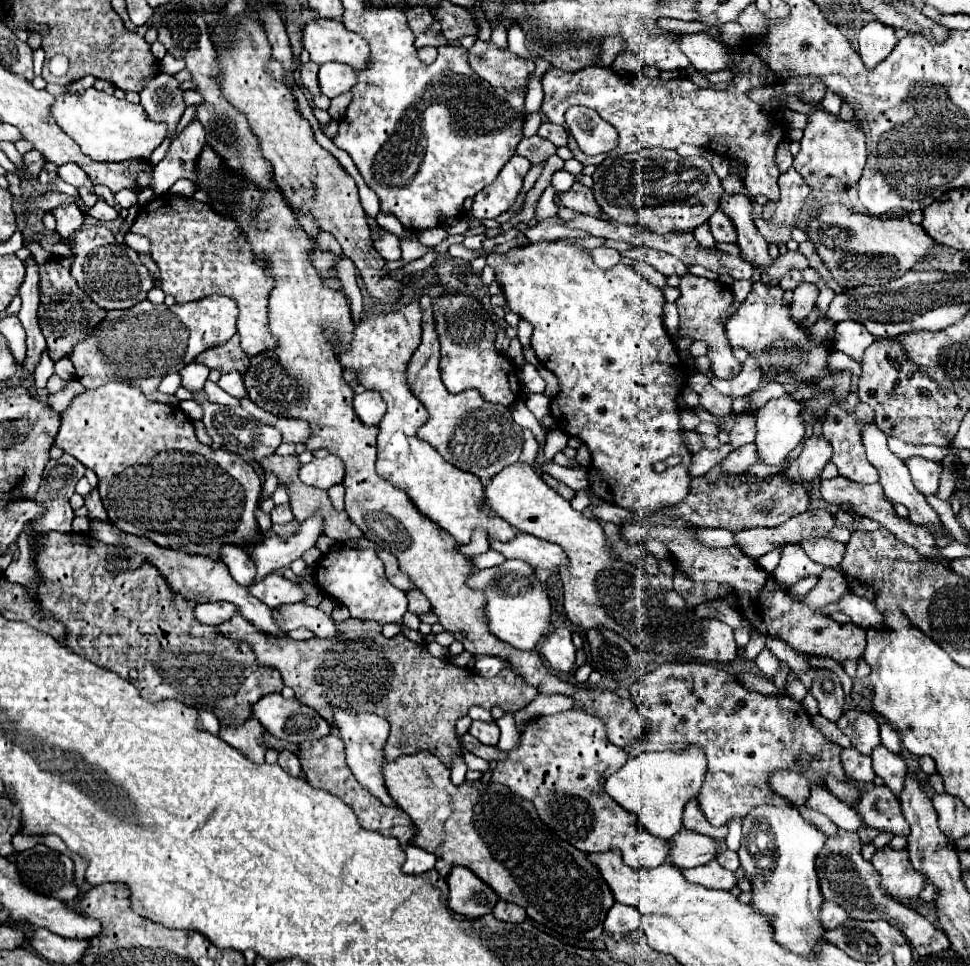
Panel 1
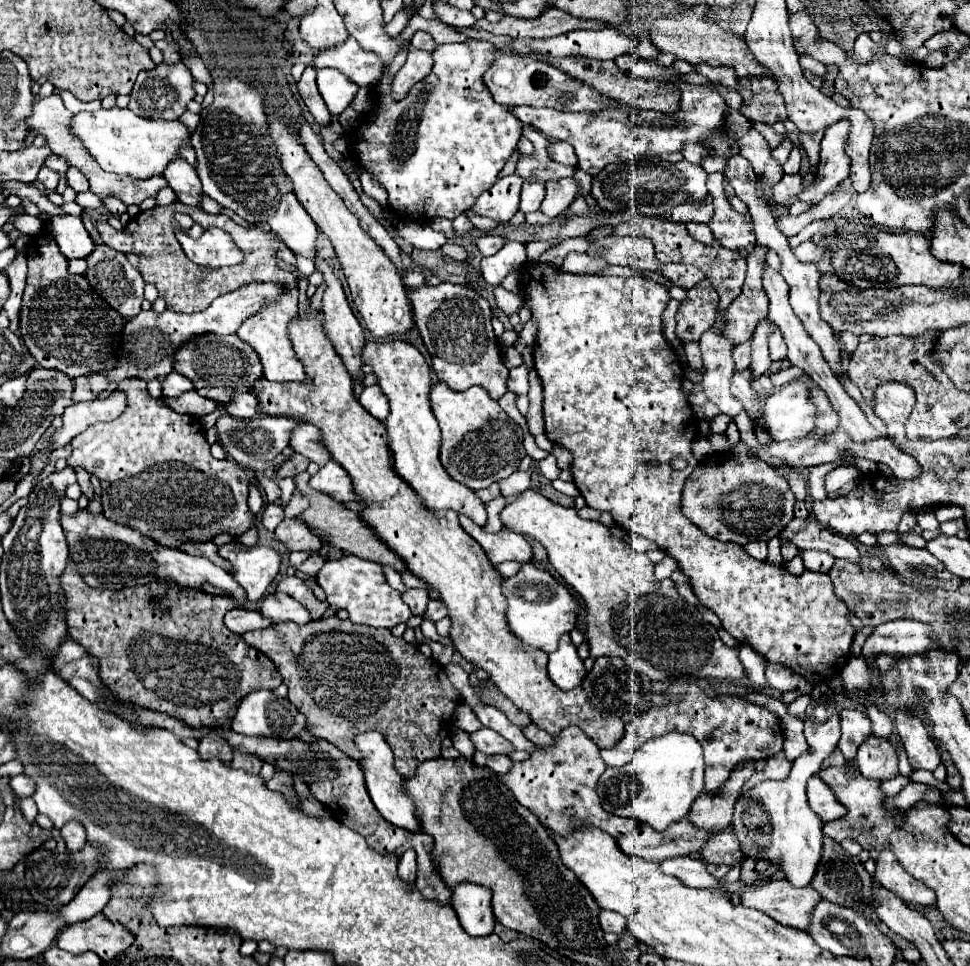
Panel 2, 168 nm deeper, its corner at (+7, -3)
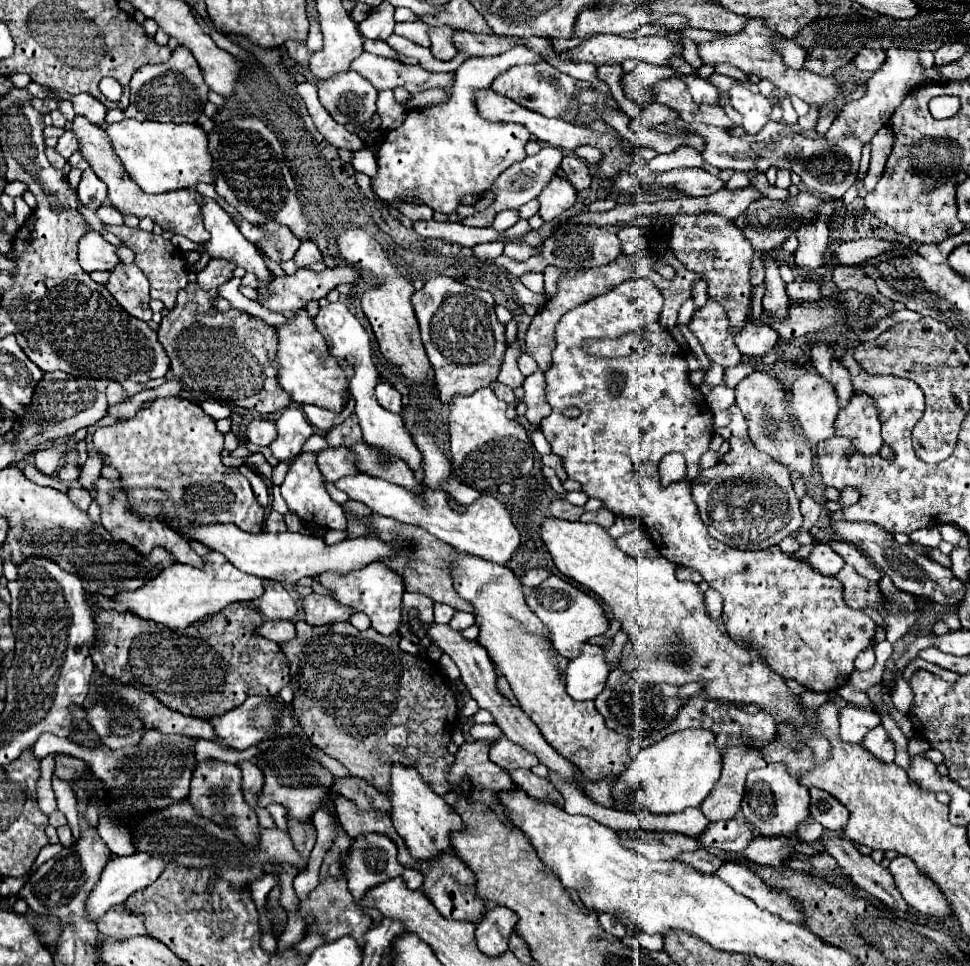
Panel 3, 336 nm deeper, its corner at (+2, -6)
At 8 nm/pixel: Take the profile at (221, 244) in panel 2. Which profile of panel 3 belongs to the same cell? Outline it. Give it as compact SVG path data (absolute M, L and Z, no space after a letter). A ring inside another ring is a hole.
M205 199L203 203L203 223L211 233L211 241L203 245L203 251L207 251L211 259L227 259L245 271L251 271L259 279L257 291L267 291L273 273L267 269L263 255L257 251L255 243L241 235L233 219L213 199Z

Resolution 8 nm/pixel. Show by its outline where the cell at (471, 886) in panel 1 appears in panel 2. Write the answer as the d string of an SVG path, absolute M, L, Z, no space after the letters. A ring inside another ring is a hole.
M472 882L452 888L452 908L470 936L486 936L494 930L490 890Z

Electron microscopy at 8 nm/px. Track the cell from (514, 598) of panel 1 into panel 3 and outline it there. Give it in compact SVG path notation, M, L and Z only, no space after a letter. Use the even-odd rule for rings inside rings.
M551 575L539 587L529 589L527 605L549 627L553 647L567 659L575 659L583 643L587 643L591 637L603 635L609 629L609 619L605 617L605 611L599 601L557 575Z

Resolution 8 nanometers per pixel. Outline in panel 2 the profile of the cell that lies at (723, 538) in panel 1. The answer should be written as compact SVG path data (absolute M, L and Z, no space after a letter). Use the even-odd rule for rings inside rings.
M764 540L746 542L746 544L742 544L742 550L746 550L752 558L758 558L758 560L766 560L766 554L768 554L768 548L766 548Z

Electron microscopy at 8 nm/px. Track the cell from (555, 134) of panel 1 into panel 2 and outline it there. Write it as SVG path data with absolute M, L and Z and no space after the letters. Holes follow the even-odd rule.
M552 140L552 142L548 142L548 156L550 156L554 162L576 166L574 148L572 148L570 144L562 142L562 140Z

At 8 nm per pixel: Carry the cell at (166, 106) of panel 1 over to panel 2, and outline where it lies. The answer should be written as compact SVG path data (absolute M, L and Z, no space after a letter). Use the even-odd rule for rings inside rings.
M178 62L178 64L158 64L154 70L140 72L138 80L132 88L130 94L130 104L128 108L136 112L138 116L150 118L150 120L178 120L186 112L186 104L194 98L194 88L192 88L192 74L190 70Z

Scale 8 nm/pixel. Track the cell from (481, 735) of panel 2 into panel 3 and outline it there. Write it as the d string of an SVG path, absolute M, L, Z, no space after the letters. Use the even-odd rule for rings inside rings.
M501 737L489 753L491 761L497 763L499 767L503 767L505 771L513 771L513 769L531 769L535 765L539 765L539 759L525 751L523 747L511 743L507 737Z

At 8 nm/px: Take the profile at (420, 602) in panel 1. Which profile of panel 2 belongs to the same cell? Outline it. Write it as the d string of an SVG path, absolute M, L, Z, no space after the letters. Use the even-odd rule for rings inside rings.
M430 600L428 608L426 608L426 616L422 616L424 620L430 620L430 622L438 622L440 618L444 618L448 614L446 606L442 606L438 600Z

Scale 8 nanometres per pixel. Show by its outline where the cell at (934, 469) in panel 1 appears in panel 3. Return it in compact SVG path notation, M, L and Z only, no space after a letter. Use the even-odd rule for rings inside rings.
M855 391L847 403L847 407L839 413L835 421L837 435L851 437L855 449L873 455L881 449L881 423L879 413L869 395Z

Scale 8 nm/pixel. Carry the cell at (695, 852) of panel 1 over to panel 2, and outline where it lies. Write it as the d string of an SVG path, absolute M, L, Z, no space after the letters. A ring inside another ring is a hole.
M726 830L726 832L718 832L716 836L712 836L702 848L700 848L700 860L704 864L726 864L730 866L732 862L744 858L740 852L740 844L738 838Z

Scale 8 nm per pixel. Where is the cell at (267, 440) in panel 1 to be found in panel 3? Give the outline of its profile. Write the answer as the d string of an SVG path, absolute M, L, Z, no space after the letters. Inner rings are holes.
M289 407L277 419L277 439L271 443L271 451L275 459L285 461L301 453L305 441L315 433L313 425L305 419L303 411L297 407Z

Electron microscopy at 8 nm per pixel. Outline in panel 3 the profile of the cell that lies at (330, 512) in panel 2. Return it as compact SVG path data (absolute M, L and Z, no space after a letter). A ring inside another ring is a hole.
M371 515L369 519L371 523L371 529L373 529L373 535L379 537L381 541L385 543L391 543L393 549L395 549L395 557L393 559L387 559L385 565L391 567L393 571L397 571L403 579L405 579L405 587L407 591L415 591L415 593L423 593L427 597L431 597L435 603L447 603L451 605L453 609L457 611L467 611L467 613L475 613L471 611L471 605L461 599L453 587L453 579L451 579L451 559L455 559L455 549L439 539L435 539L431 533L427 533L425 529L419 529L415 525L405 525L405 523L399 523L395 519L389 519L389 517L381 517L381 515ZM395 535L403 535L403 537L409 537L413 541L419 543L419 547L411 549L411 551L403 551L395 545Z

